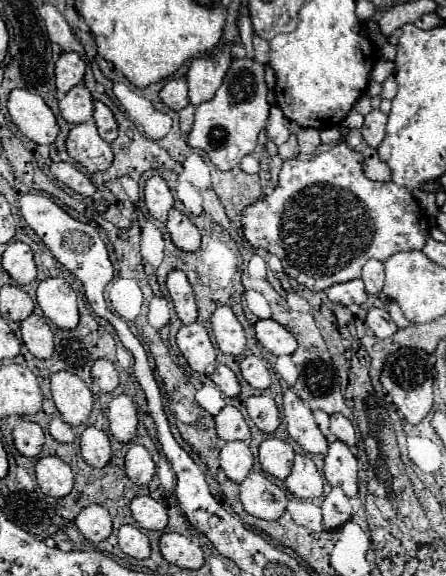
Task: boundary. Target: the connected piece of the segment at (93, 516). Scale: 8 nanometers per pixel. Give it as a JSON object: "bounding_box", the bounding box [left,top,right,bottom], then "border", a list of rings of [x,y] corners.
{"bounding_box":[74,506,112,542],"border":[[[86,506],[74,522],[80,534],[84,534],[90,542],[102,542],[112,532],[112,518],[104,506]]]}

